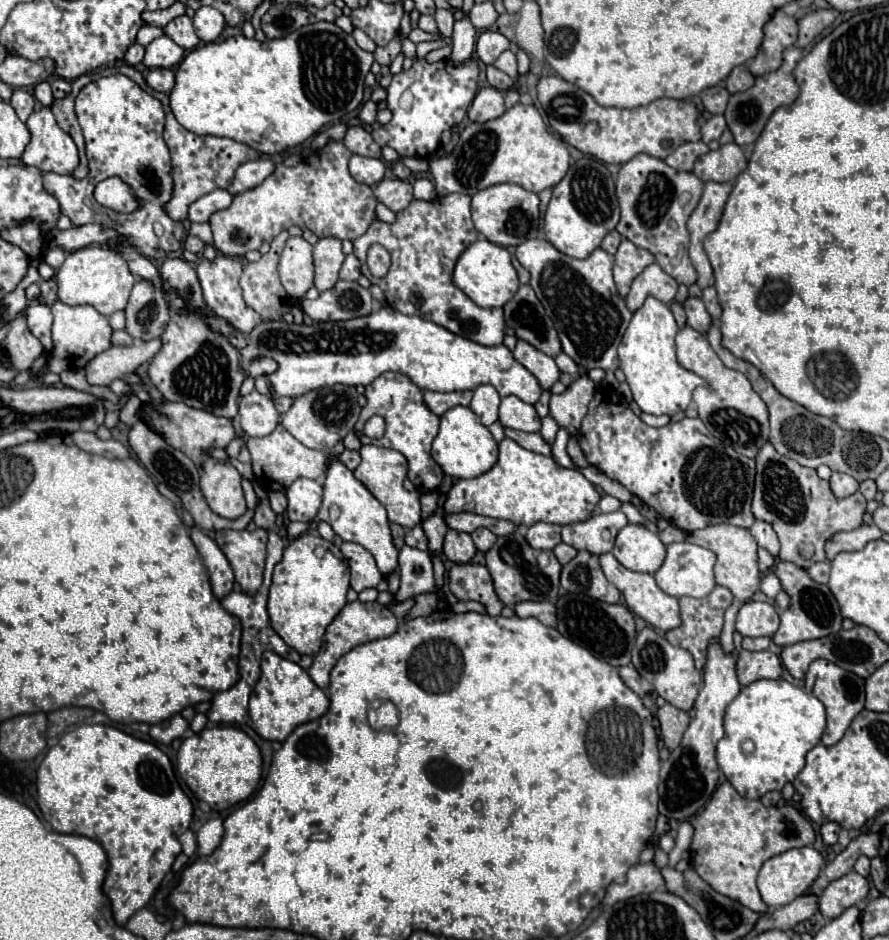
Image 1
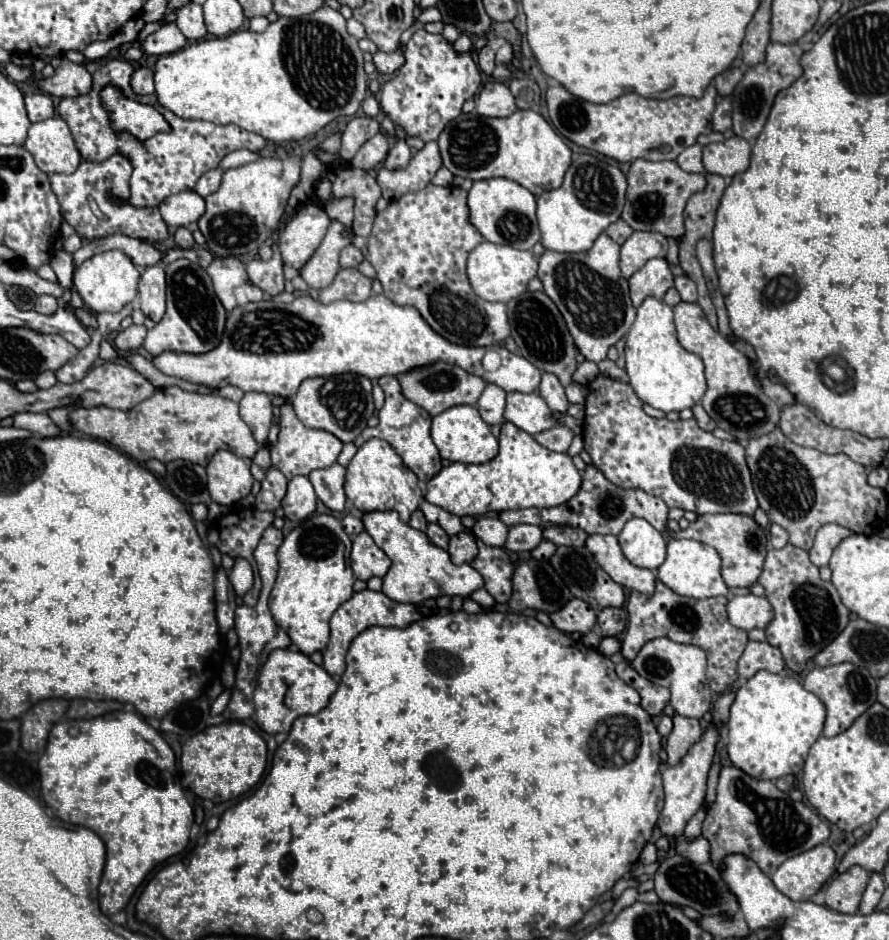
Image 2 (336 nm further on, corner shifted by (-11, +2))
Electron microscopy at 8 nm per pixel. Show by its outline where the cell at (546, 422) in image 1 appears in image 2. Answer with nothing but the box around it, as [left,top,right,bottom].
[565,382,587,404]

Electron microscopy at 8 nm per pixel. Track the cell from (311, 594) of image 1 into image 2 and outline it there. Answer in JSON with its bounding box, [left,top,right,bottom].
[269,514,353,654]

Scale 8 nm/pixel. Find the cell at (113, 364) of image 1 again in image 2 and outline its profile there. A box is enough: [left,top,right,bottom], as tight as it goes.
[115,324,147,350]

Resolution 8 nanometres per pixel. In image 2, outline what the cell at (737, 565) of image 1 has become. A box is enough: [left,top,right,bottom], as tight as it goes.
[677,514,767,588]

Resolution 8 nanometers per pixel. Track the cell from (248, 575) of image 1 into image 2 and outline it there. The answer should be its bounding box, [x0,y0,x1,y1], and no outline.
[207,508,275,606]

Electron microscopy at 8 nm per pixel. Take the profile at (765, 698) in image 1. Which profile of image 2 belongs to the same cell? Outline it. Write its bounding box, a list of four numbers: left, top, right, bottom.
[727,670,825,780]

